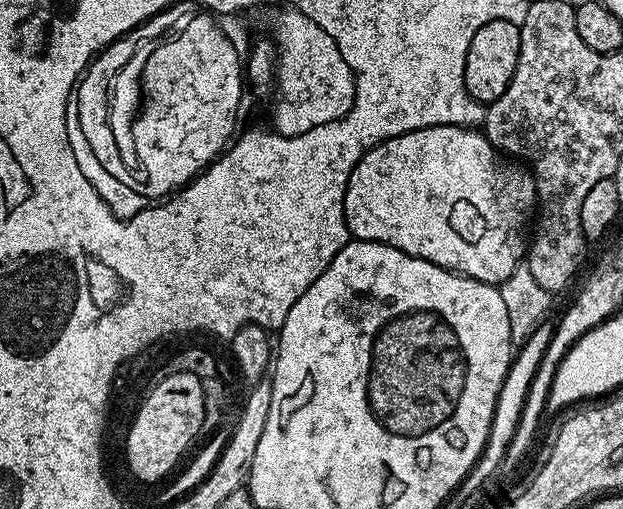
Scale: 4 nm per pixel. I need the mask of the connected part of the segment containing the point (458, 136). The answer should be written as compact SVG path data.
M441 124L431 128L415 128L412 132L405 132L394 136L391 140L384 140L374 148L369 148L356 162L352 174L348 178L348 186L344 194L344 214L346 225L351 237L355 240L371 240L392 246L409 256L420 258L424 262L432 262L449 272L457 272L459 276L467 276L485 284L502 285L516 270L518 264L523 263L528 256L528 237L532 232L532 221L538 207L538 191L534 181L534 173L529 167L515 162L493 148L490 140L481 131L472 128L462 128L458 124Z

